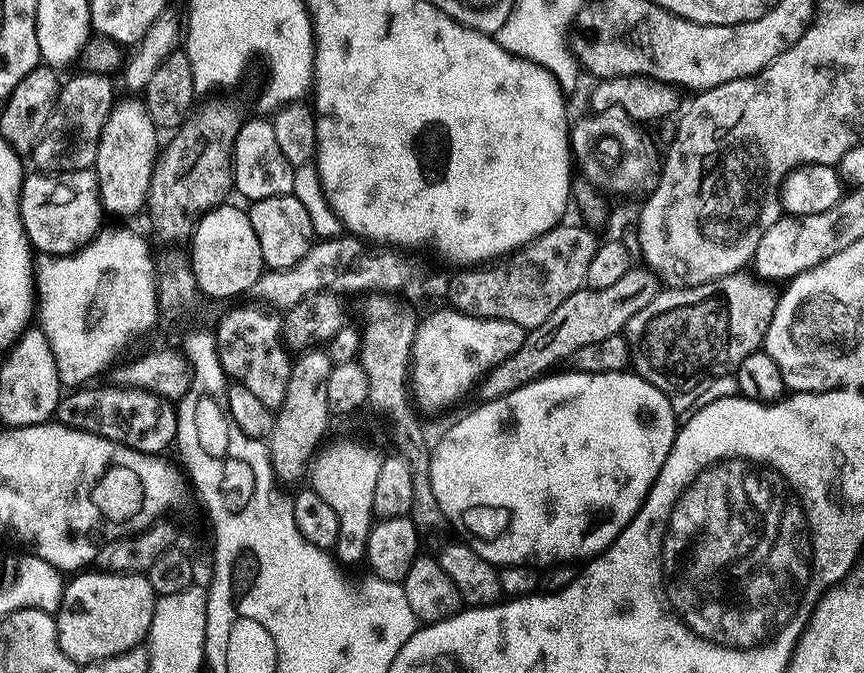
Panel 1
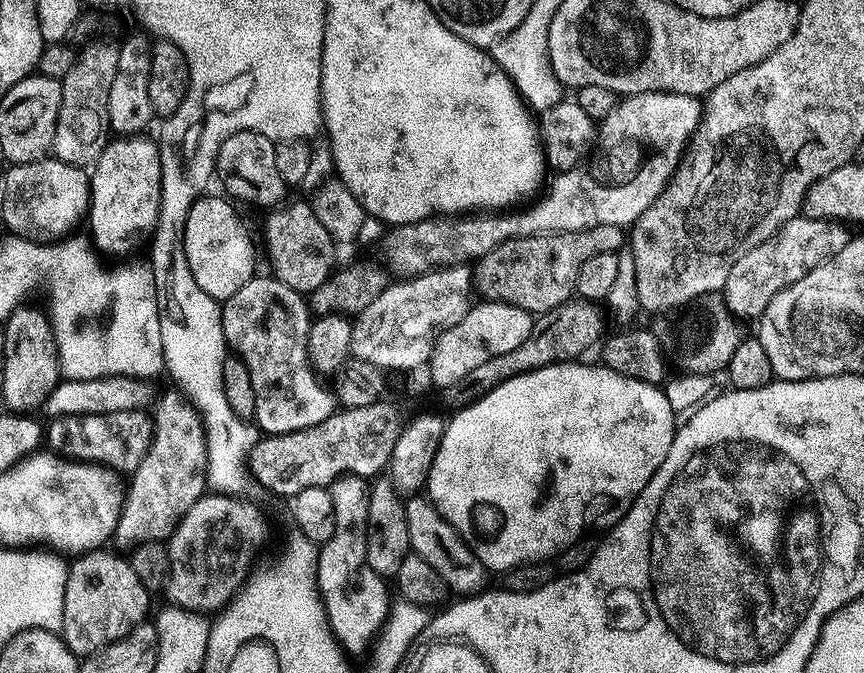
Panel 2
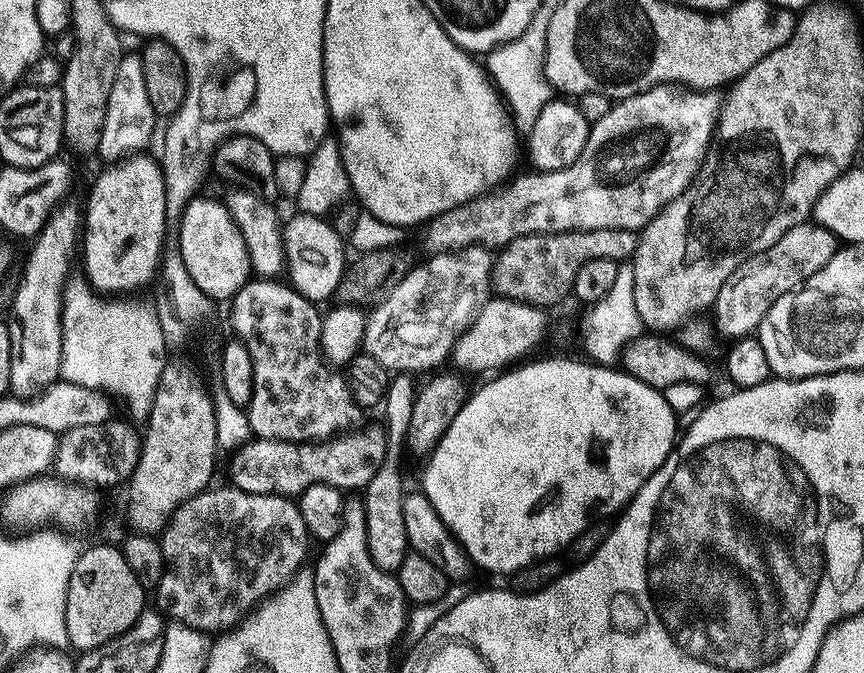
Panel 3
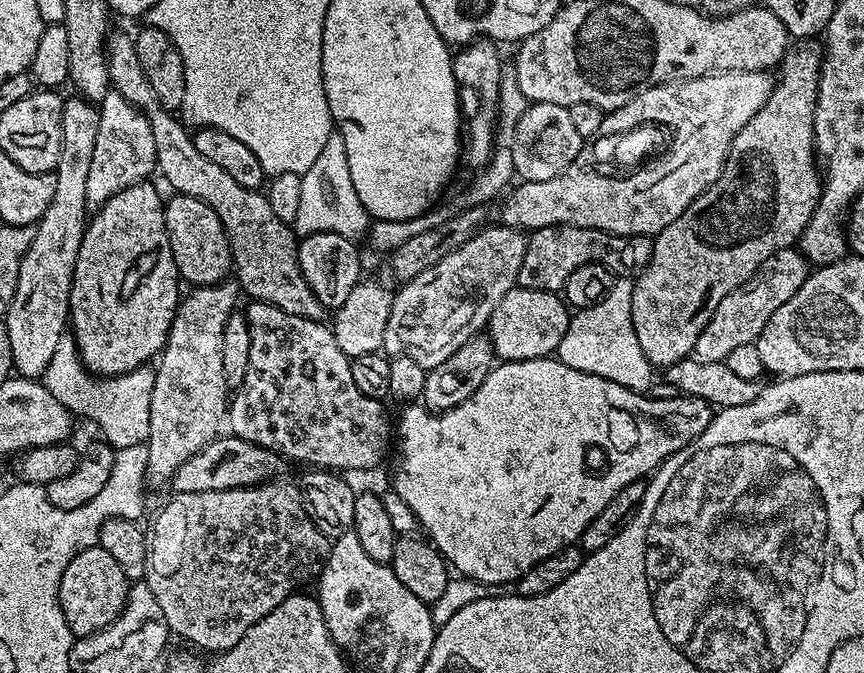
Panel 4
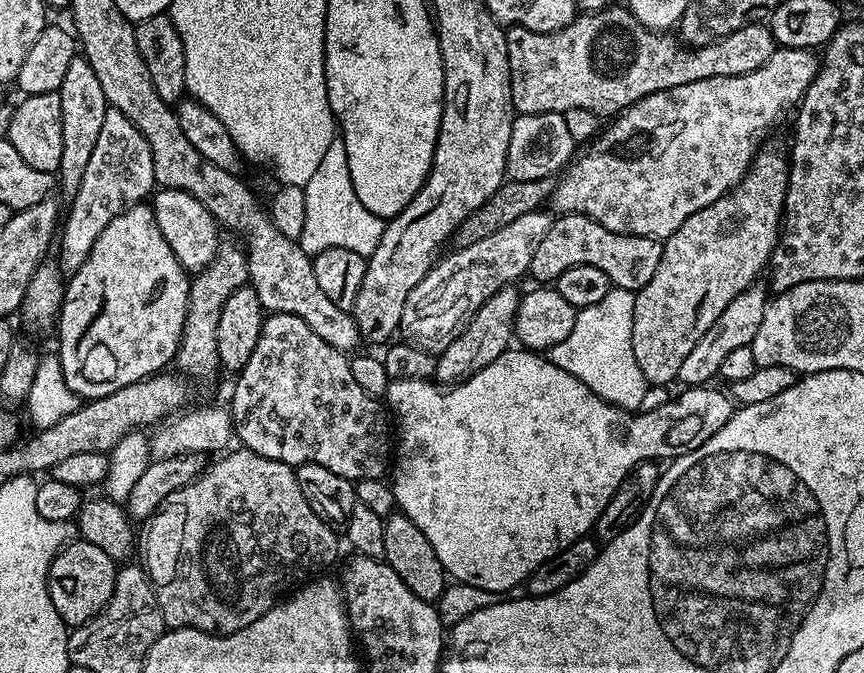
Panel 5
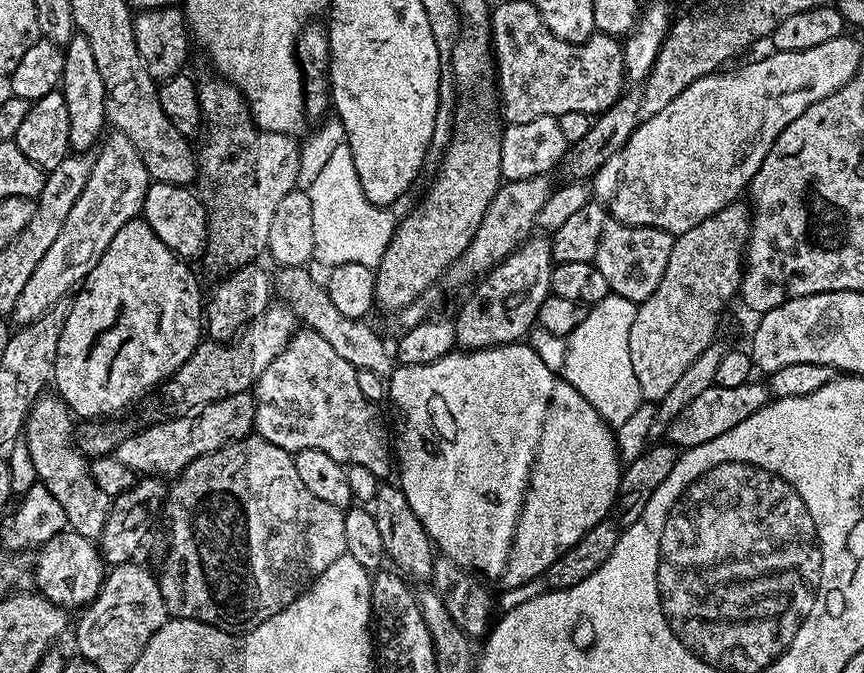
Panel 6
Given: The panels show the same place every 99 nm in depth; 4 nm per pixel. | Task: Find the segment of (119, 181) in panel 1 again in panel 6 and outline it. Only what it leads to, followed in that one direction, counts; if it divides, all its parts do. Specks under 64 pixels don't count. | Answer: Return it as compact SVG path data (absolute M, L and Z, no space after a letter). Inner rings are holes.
M142 218L126 222L126 226L122 226L122 230L118 230L118 234L114 234L110 246L106 246L106 254L102 254L102 258L98 258L98 266L94 266L94 270L90 270L90 274L83 284L79 285L78 291L75 293L76 301L74 299L71 301L66 326L62 330L62 338L58 342L54 388L60 399L72 409L77 417L115 417L123 408L130 407L135 400L143 401L153 389L163 384L168 377L173 376L182 366L182 362L186 362L186 358L190 358L190 354L194 354L194 350L200 345L202 339L202 321L206 316L206 308L202 303L202 292L200 296L200 284L196 281L195 274L184 264L187 263L181 257L176 256L170 250L170 246L166 246L166 242L162 242L162 238L158 238L158 234L154 234L154 230L150 230L150 226Z

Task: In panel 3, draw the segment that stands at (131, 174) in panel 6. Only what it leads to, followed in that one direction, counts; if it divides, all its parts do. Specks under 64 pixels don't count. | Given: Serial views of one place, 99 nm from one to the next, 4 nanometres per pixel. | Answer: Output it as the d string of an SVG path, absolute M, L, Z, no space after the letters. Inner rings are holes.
M121 55L118 74L114 74L114 86L110 86L110 102L106 106L98 156L108 160L104 162L119 162L133 154L143 153L156 132L156 123L158 117L154 106L150 106L150 97L146 95L146 78L142 78L139 55Z

